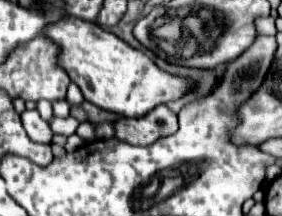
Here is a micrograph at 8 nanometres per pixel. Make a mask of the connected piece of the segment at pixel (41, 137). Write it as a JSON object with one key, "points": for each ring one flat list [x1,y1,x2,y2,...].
{"points":[[36,109,34,111,24,111,20,117,22,117,22,125,24,125,24,129,26,129,26,133,32,141,50,143,52,131,50,131,48,123,38,115]]}

